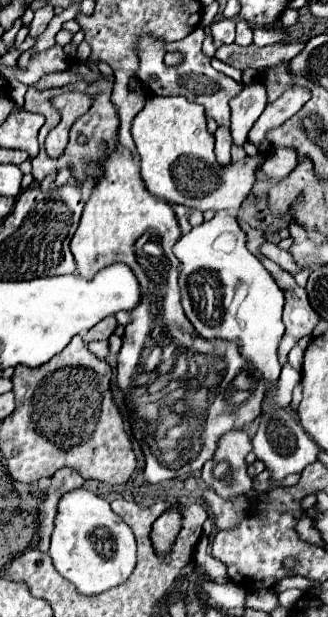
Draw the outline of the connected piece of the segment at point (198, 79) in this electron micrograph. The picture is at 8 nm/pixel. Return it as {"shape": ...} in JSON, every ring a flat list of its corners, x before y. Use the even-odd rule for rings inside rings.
{"shape":[[196,27,194,33,190,33,188,37,174,41,172,45,166,45,162,41,156,41,150,35,144,35,140,39,140,69,136,73,136,77,144,83,148,83,146,91,150,95,182,95,194,103,200,103,206,109,206,115,212,117,218,125,226,125,230,127,230,99,236,97,244,85,226,77,224,73,212,69,210,65,210,57,206,57,202,53,202,41,204,41,204,29],[166,51,178,51,184,55,184,61,180,65,166,65,164,63,164,53]]}

